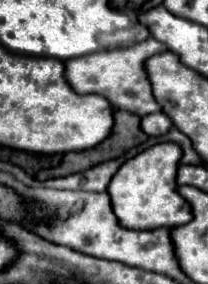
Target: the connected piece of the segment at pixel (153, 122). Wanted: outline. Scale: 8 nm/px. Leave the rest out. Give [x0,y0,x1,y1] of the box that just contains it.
[142,112,172,136]

